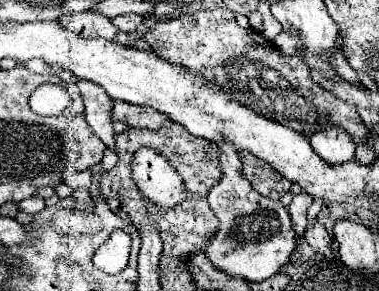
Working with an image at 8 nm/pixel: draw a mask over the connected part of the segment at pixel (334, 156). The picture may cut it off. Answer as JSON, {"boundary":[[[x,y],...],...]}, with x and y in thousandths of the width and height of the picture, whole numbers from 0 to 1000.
{"boundary":[[[863,433],[821,460],[821,502],[868,564],[905,564],[937,536],[937,488],[894,433]]]}

